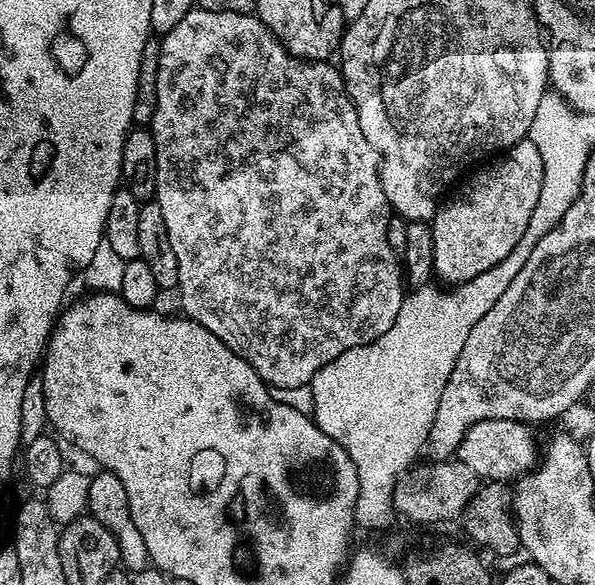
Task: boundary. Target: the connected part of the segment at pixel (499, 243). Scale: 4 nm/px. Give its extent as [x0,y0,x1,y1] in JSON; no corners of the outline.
[430,139,544,287]

